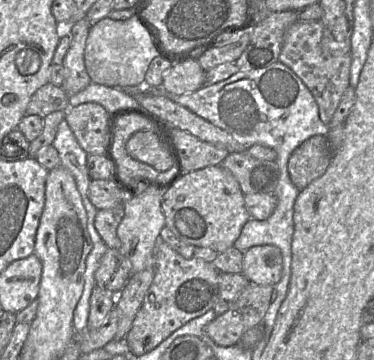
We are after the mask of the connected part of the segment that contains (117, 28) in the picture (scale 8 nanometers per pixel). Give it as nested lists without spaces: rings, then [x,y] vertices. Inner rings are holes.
[[[135,16],[126,20],[105,17],[91,26],[84,50],[86,71],[93,83],[120,88],[132,94],[147,93],[139,89],[145,84],[145,74],[156,57],[160,56],[151,35]]]

